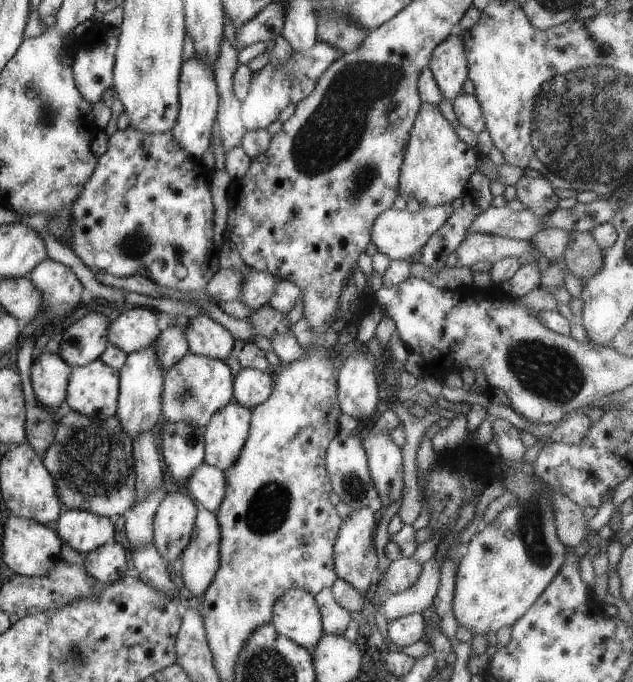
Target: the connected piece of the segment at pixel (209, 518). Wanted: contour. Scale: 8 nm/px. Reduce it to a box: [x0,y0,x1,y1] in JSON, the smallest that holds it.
[181,503,220,599]

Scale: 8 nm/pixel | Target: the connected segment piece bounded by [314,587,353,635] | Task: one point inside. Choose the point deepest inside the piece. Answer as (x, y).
(335, 620)

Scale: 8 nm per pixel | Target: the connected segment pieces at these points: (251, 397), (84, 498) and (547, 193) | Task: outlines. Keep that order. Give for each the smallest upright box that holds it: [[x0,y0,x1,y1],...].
[[233,367,274,410],[42,410,136,520],[516,175,559,208]]

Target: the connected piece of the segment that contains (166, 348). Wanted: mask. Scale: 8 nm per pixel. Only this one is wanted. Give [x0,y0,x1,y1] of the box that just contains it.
[155,324,189,371]

